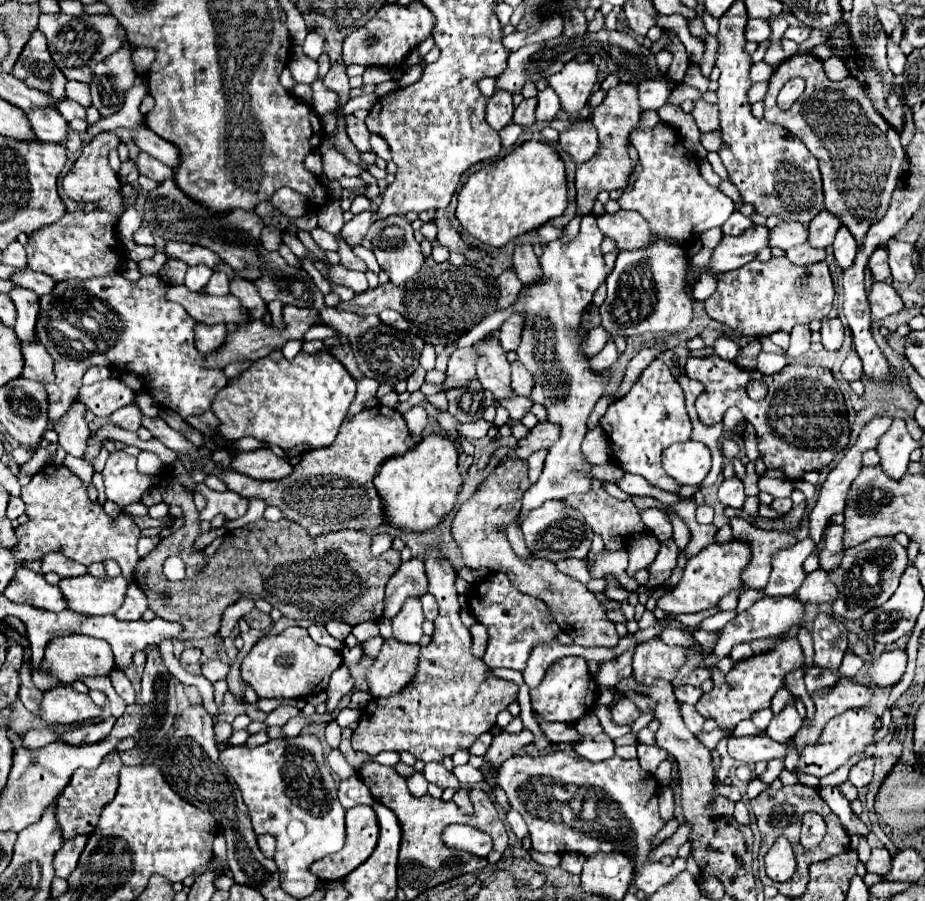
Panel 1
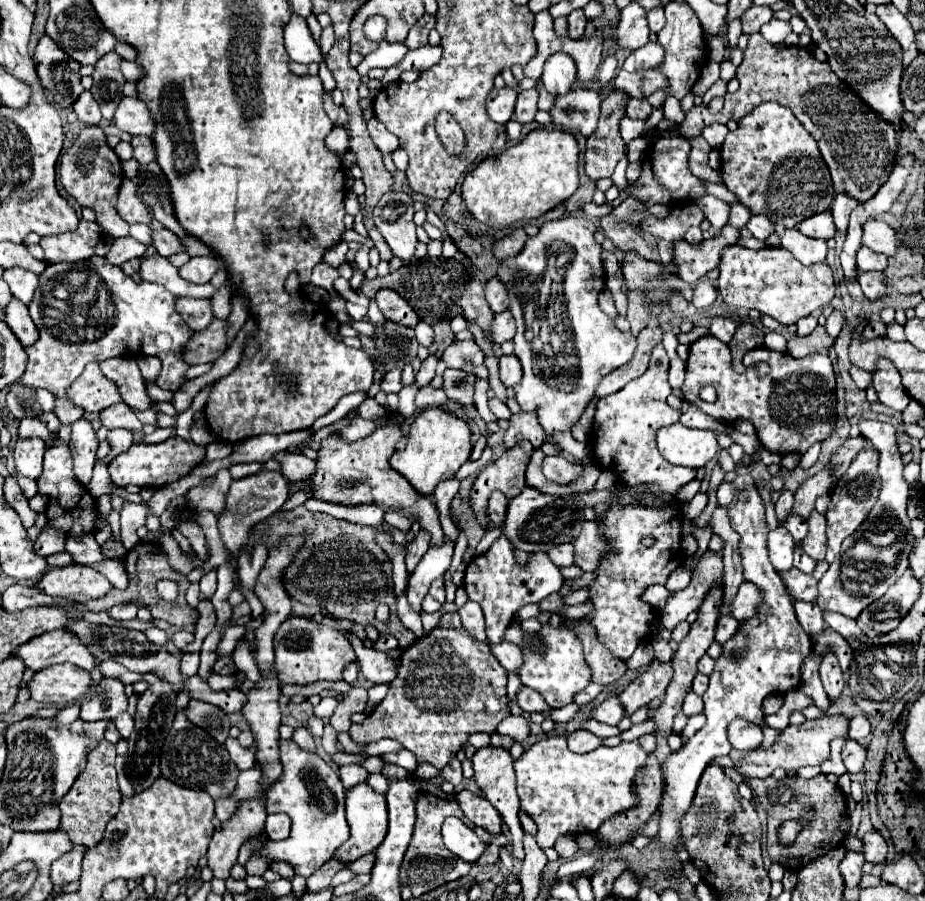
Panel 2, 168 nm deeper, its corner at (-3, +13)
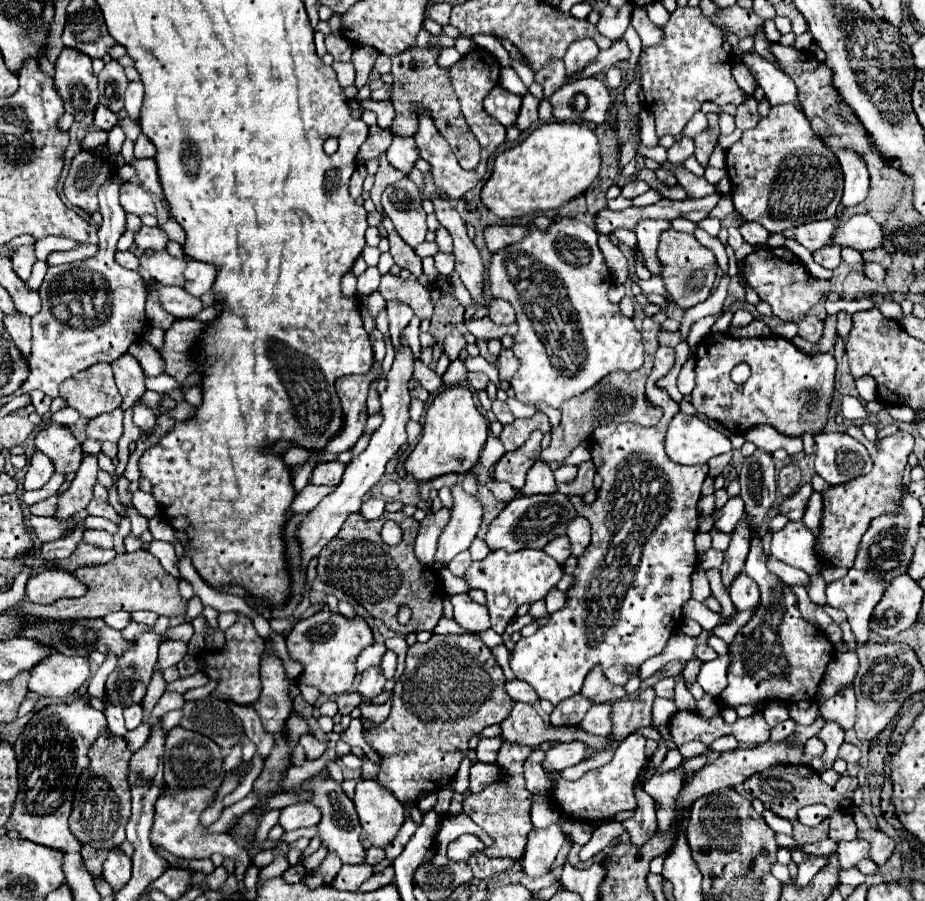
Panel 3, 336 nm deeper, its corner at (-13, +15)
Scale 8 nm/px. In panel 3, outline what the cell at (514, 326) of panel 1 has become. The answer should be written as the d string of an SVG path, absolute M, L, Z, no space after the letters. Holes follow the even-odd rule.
M469 318L469 320L465 320L465 326L475 338L501 338L505 334L513 336L517 332L517 324L497 326L489 318Z

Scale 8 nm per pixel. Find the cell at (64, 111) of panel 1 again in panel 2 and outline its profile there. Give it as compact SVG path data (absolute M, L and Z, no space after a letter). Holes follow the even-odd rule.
M83 92L83 94L75 100L73 110L77 112L79 120L85 122L85 124L99 124L99 120L101 120L99 104L95 102L95 98L93 98L89 92Z

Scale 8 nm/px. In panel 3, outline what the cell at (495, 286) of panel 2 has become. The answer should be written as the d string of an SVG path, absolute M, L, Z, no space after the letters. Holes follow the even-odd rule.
M491 300L489 302L489 318L495 324L513 324L515 322L515 310L505 300Z

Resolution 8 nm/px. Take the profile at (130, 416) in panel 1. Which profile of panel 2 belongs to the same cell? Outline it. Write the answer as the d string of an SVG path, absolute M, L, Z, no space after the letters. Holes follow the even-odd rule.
M117 402L111 408L103 410L101 412L101 420L103 420L103 426L107 426L111 430L113 428L127 428L127 430L131 430L135 442L141 442L141 438L145 438L143 424L139 422L139 418L131 410L131 406L127 406L125 402Z

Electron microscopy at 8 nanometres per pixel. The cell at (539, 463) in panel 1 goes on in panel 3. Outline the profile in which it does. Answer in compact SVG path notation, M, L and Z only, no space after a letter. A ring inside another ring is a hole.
M535 462L525 478L523 488L517 490L517 496L535 496L535 494L553 494L557 490L553 470L545 462Z

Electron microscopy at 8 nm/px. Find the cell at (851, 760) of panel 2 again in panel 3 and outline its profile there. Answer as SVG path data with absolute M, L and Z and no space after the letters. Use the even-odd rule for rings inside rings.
M843 742L841 748L839 748L839 754L837 754L837 756L843 758L847 764L855 764L855 762L859 760L859 756L861 756L861 750L859 750L857 746L853 746L853 744Z

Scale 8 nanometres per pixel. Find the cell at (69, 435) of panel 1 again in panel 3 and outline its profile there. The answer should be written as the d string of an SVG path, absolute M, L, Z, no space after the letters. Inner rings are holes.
M87 456L79 470L77 470L77 476L75 480L71 482L71 490L67 490L65 494L59 496L59 502L57 502L57 512L53 518L57 520L69 520L73 518L79 510L83 510L91 498L93 498L93 484L97 480L97 456Z

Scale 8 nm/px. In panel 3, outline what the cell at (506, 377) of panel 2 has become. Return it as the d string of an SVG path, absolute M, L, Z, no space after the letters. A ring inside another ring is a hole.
M501 350L501 354L497 356L497 370L499 370L499 380L501 382L509 382L511 376L517 372L519 362L515 360L511 350Z

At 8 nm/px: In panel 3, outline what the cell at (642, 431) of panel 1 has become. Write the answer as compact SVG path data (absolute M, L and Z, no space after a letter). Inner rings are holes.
M661 346L655 354L655 364L647 380L647 398L663 408L663 418L657 426L643 428L633 422L607 424L591 434L591 460L603 478L603 486L599 488L593 504L585 504L581 496L569 496L569 502L577 508L577 514L585 516L591 524L591 544L577 558L577 568L573 572L575 582L565 592L565 606L549 614L549 622L545 626L537 628L533 636L521 638L511 650L509 666L515 678L529 682L537 696L541 700L549 700L553 706L579 694L585 676L597 664L607 670L607 680L611 684L625 686L631 678L625 666L639 670L647 658L663 652L673 630L679 628L683 604L691 598L691 574L697 570L697 550L693 544L699 520L697 500L701 496L701 486L707 478L709 466L679 466L665 454L663 440L667 424L679 412L679 404L657 386L657 380L667 376L673 362L675 350Z

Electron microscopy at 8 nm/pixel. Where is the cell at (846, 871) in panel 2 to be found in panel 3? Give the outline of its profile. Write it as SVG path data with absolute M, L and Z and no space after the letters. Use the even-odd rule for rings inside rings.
M851 840L851 842L837 842L837 858L841 868L853 868L859 860L869 856L869 842L865 840Z

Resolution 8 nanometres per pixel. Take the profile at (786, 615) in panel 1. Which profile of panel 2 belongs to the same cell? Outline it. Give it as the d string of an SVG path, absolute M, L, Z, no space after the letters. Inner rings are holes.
M743 582L739 586L737 598L731 604L733 608L733 616L739 618L741 622L755 618L755 614L759 614L759 606L763 602L763 594L759 594L759 586L751 586L751 582Z

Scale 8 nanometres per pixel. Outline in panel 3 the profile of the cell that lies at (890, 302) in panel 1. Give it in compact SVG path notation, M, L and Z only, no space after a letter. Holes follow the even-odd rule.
M867 262L863 266L863 272L869 280L875 280L875 282L883 282L883 278L885 278L885 270L879 264L873 264L873 262Z

